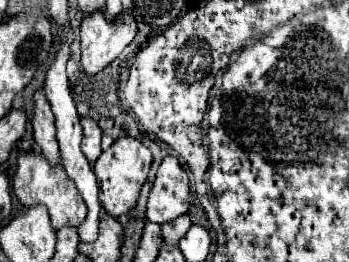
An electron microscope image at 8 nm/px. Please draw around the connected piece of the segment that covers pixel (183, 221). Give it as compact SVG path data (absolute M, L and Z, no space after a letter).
M181 215L181 217L177 217L177 221L165 223L165 225L161 227L161 231L163 231L163 241L169 243L169 245L177 245L179 239L187 233L187 229L189 229L191 225L193 225L193 223L191 223L191 217L189 217L189 215Z

